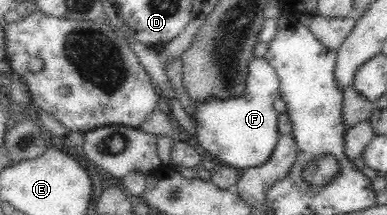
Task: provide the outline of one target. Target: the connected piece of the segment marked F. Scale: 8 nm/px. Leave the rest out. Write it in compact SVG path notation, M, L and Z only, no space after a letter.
M264 57L254 58L248 65L245 92L241 96L224 100L211 96L195 102L193 113L189 114L195 127L193 138L217 164L242 169L263 164L271 156L280 137L278 113L273 107L273 101L279 97L279 85L280 80L267 60Z

